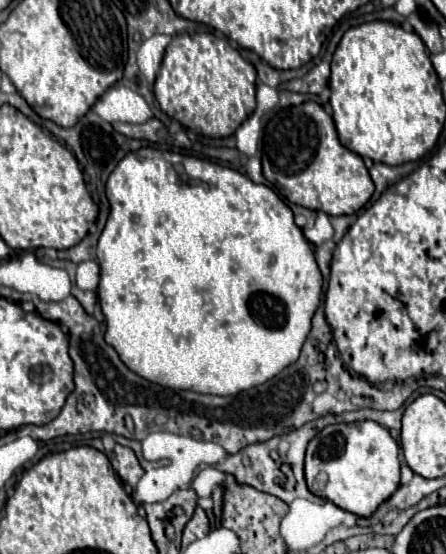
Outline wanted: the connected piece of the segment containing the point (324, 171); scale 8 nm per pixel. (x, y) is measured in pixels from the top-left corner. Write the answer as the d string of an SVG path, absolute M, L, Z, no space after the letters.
M316 101L274 111L264 127L262 169L264 177L290 203L324 211L326 215L352 215L374 193L374 183L362 157L338 141L332 117Z

